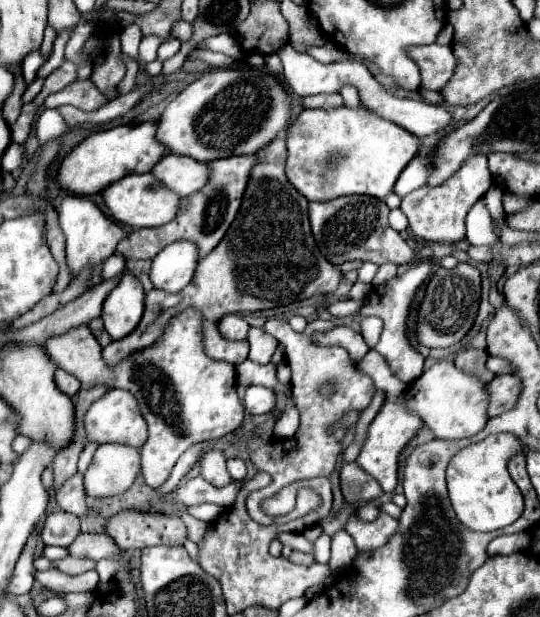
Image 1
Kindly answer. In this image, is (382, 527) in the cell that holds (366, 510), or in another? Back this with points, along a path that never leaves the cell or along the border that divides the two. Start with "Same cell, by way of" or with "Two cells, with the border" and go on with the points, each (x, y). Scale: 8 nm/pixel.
Two cells, with the border (355, 514), (357, 515), (357, 518), (360, 519), (360, 521), (371, 523), (378, 518), (378, 515), (381, 512)

